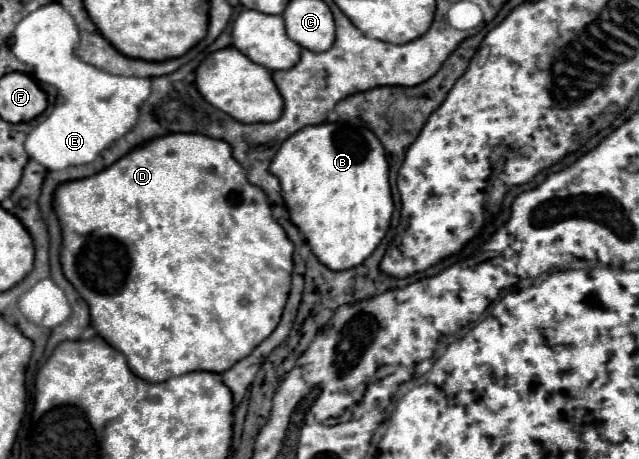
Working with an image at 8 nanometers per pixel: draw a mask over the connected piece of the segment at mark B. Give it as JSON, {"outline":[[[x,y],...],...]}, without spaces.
{"outline":[[[325,122],[301,128],[299,132],[295,132],[295,136],[289,136],[281,144],[269,172],[279,178],[281,194],[291,222],[303,232],[307,244],[311,246],[311,252],[329,270],[349,270],[363,264],[363,260],[373,254],[377,244],[387,234],[393,214],[389,166],[379,138],[369,128],[351,126],[345,122]]]}

